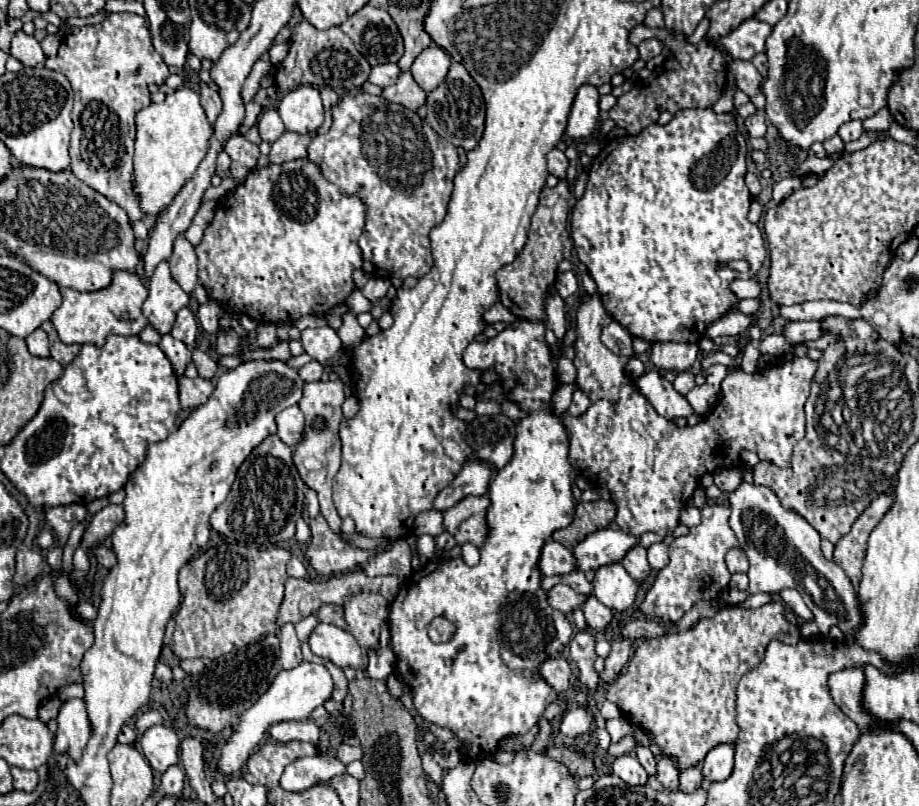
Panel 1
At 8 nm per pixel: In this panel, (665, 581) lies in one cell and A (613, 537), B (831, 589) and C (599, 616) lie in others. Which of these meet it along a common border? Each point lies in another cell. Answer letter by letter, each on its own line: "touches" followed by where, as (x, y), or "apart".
A: apart
B: touches (729, 524)
C: apart

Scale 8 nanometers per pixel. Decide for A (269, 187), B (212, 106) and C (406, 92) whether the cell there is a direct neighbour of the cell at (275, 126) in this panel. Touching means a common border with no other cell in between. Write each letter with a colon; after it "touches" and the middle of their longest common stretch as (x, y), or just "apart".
A: apart
B: apart
C: apart

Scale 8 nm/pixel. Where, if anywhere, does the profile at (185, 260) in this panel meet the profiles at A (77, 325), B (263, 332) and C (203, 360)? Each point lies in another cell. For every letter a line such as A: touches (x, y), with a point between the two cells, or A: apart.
A: apart
B: apart
C: apart

